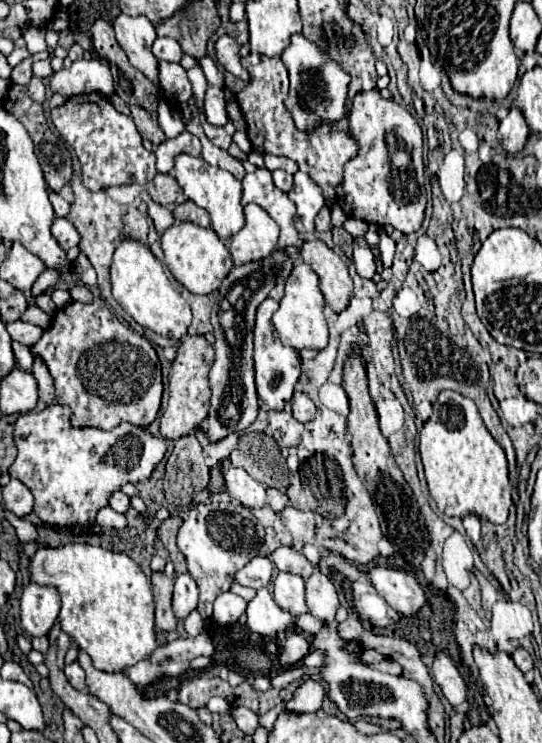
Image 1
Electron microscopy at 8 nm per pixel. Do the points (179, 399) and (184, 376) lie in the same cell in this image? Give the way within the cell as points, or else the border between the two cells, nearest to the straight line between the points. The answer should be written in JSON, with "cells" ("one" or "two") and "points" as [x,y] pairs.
{"cells":"one","points":[[178,388]]}

